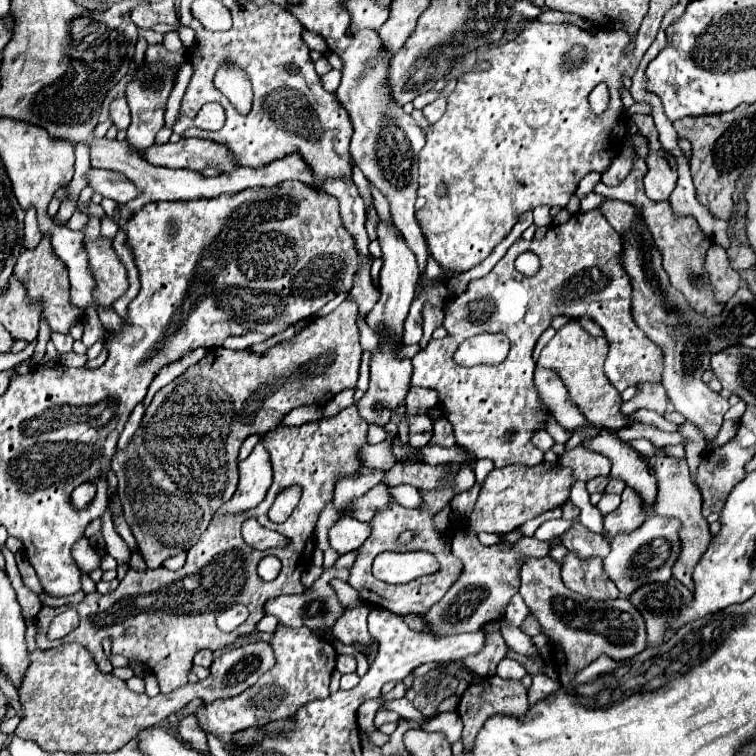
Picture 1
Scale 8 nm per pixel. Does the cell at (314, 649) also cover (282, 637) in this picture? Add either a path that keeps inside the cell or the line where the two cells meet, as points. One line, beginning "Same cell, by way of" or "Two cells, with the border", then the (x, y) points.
Same cell, by way of (297, 648), (293, 642)

